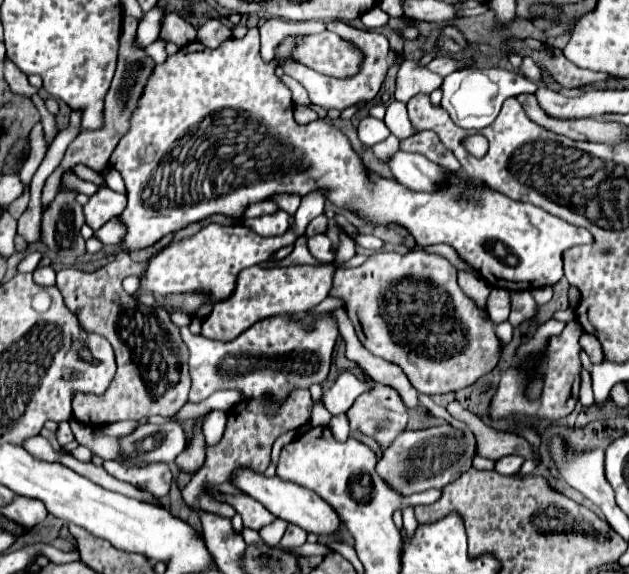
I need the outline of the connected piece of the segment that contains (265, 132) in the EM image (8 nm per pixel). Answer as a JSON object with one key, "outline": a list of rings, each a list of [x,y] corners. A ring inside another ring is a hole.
{"outline":[[[259,27],[249,29],[243,39],[227,39],[217,49],[191,41],[163,65],[157,65],[139,107],[131,117],[129,133],[121,137],[109,159],[109,165],[123,175],[129,199],[127,209],[119,217],[125,225],[121,247],[127,253],[147,249],[165,235],[177,233],[177,229],[185,229],[187,225],[211,215],[225,215],[243,221],[245,209],[251,203],[267,201],[281,193],[303,199],[315,191],[321,191],[335,207],[347,209],[367,223],[379,227],[403,227],[421,247],[437,243],[451,245],[491,287],[509,291],[555,285],[563,277],[563,251],[593,241],[587,229],[575,227],[531,203],[499,195],[485,183],[465,175],[445,175],[435,193],[415,193],[393,179],[381,177],[363,163],[347,135],[335,125],[323,119],[299,125],[293,119],[291,91],[275,75],[279,65],[281,59],[261,59]]]}

